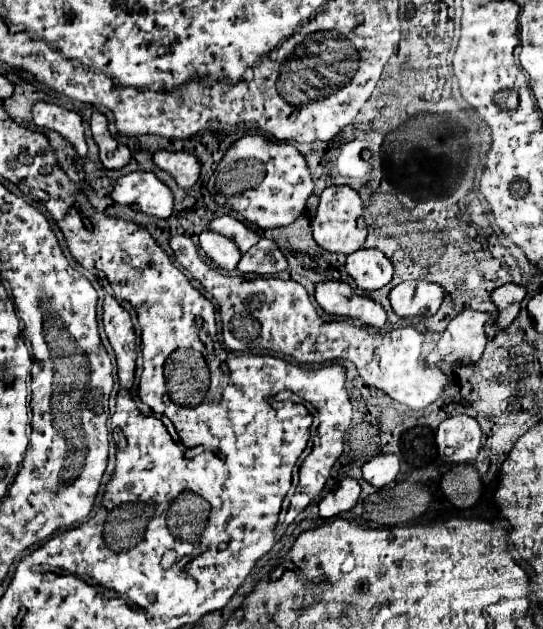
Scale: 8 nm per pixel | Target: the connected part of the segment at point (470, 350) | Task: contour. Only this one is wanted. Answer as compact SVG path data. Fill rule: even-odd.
M464 310L458 314L448 328L442 332L436 348L426 356L428 364L450 362L450 364L474 364L480 360L486 346L484 322L490 318L488 312Z

